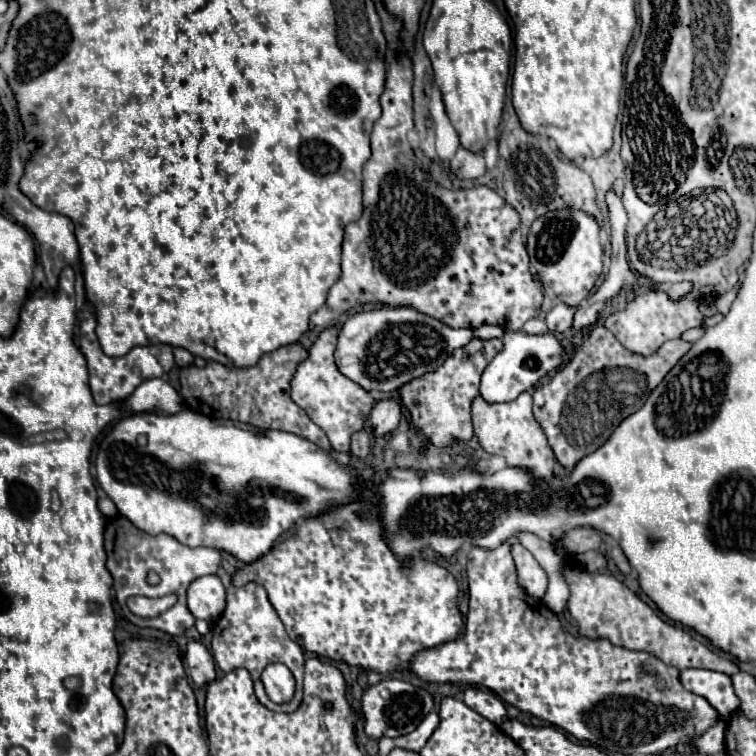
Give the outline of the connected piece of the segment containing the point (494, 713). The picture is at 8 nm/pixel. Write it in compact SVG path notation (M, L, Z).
M468 689L468 691L464 691L464 703L468 707L474 707L474 711L478 711L482 717L486 717L488 721L492 721L496 725L500 725L502 717L506 715L504 703L498 699L498 695L494 695L488 689Z

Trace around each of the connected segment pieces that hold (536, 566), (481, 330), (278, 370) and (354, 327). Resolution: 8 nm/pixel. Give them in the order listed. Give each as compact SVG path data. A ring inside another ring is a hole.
M512 545L512 557L514 557L514 563L516 563L520 587L528 595L542 599L546 589L548 589L546 571L540 567L540 563L534 559L534 555L528 549L524 549L522 545Z
M480 325L478 329L474 329L474 337L480 337L480 339L492 339L502 335L504 335L502 327L494 327L494 325Z
M292 343L264 355L260 363L250 369L238 369L238 367L230 369L216 361L208 361L204 369L198 369L196 365L188 365L180 369L180 397L184 405L196 413L214 419L232 419L238 423L248 423L262 431L268 429L288 431L306 437L308 441L322 447L322 451L330 453L332 445L326 433L318 429L318 425L310 417L306 417L304 423L304 409L300 409L290 399L290 381L296 373L298 363L302 363L306 357L308 351L300 343Z
M382 307L350 315L336 343L336 367L368 393L392 393L410 379L438 369L446 357L472 339L470 329L452 329L412 307Z

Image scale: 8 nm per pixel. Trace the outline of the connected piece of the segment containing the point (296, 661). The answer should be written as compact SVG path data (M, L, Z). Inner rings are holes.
M246 583L242 587L234 587L230 585L228 587L228 605L220 617L220 621L212 623L212 645L210 645L210 651L218 663L218 667L226 673L226 671L232 671L236 667L246 667L252 675L252 681L254 681L254 689L256 689L256 697L258 701L272 709L272 711L284 711L284 713L292 713L298 709L300 701L302 701L302 673L304 673L304 651L298 643L294 643L288 635L286 635L286 629L284 629L284 623L280 621L280 617L276 615L274 607L270 605L268 601L268 595L264 591L264 587L256 585L256 583ZM268 663L284 663L294 679L296 679L296 693L294 693L294 699L288 701L288 703L282 703L282 705L276 705L272 703L268 697L266 697L266 691L264 691L264 685L260 681L260 675L262 675L262 669L268 665Z

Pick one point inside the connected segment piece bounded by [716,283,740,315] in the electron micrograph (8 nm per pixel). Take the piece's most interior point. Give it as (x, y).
(723, 302)

